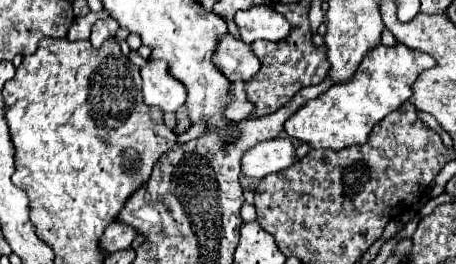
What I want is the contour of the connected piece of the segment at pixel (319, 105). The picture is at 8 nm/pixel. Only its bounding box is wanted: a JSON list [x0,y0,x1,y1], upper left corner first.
[285,44,435,150]

